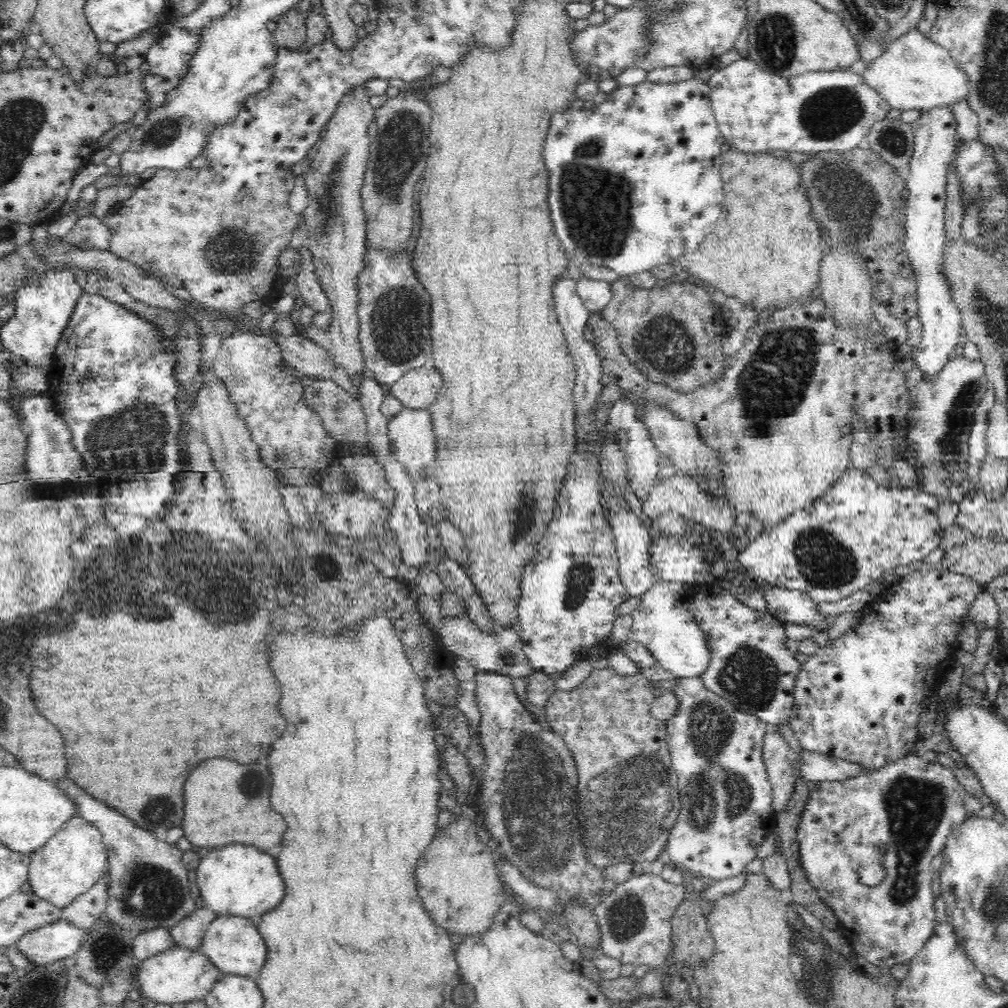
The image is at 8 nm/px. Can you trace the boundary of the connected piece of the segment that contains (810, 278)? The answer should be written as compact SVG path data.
M731 147L727 151L721 153L721 180L723 181L723 191L726 192L726 196L723 196L724 202L722 202L722 216L718 220L718 224L714 226L714 230L710 232L710 236L706 238L700 244L699 249L691 253L686 253L679 258L680 269L688 272L691 276L696 276L704 282L708 282L710 286L714 286L716 290L722 290L727 296L733 296L741 302L742 305L752 304L756 310L763 311L764 308L772 306L776 300L778 300L778 308L782 306L788 306L800 298L806 298L806 296L814 296L814 294L821 294L820 277L818 272L818 264L824 256L822 246L820 246L820 228L818 228L818 222L812 218L812 204L804 192L804 188L800 186L800 168L796 168L794 164L790 164L789 160L776 158L770 153L743 153L738 152Z

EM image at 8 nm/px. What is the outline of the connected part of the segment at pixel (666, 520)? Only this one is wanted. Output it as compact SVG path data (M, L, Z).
M678 514L662 515L652 520L648 532L651 545L654 546L660 538L688 538L693 529L702 537L704 543L707 544L712 540L709 530L703 525Z

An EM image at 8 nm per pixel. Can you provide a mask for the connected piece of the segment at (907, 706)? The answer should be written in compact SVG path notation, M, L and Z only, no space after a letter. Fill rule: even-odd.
M918 565L920 570L900 578L898 582L894 582L890 588L883 586L882 592L874 599L868 602L860 611L860 622L856 626L851 627L847 632L837 638L832 644L820 648L816 654L808 657L808 661L802 664L802 669L798 673L794 691L794 706L789 716L790 728L793 730L795 738L798 739L803 750L820 753L823 755L832 755L850 762L856 762L868 769L881 769L888 766L901 758L904 758L912 750L912 746L918 740L918 723L920 722L920 713L922 712L922 701L925 698L925 692L928 689L924 680L928 671L944 660L948 660L952 656L952 650L961 648L959 633L964 631L965 618L969 614L969 608L976 596L984 590L984 586L973 582L960 573L941 571L940 569L931 568L929 566Z

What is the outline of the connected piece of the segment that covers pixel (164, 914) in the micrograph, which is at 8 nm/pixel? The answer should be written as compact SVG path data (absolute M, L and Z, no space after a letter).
M56 780L56 786L68 794L70 801L74 801L77 814L80 814L86 822L98 827L102 832L102 842L106 844L108 862L110 862L108 864L108 874L110 874L108 898L106 898L106 908L102 912L108 918L108 922L112 922L114 926L118 926L122 930L138 930L138 933L154 928L170 929L197 909L195 898L190 895L188 870L182 863L182 852L177 847L177 843L157 840L153 832L134 826L126 816L108 808L104 802L94 800L92 796L84 794L70 780Z

